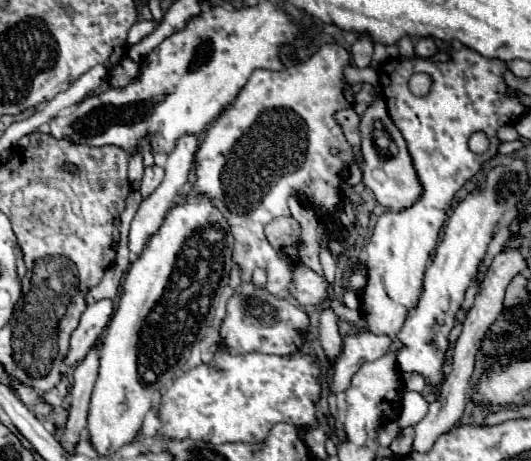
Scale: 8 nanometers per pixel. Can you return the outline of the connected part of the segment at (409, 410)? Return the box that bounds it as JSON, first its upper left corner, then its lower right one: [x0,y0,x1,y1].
[398,392,428,430]

